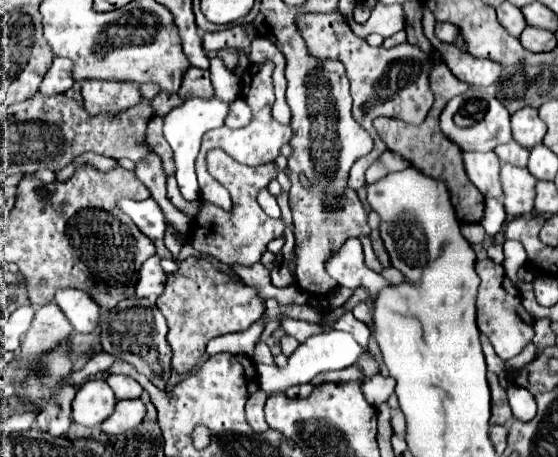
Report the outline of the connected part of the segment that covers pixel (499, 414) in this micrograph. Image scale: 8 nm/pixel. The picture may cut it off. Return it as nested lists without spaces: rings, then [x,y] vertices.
[[[488,372],[488,384],[492,390],[492,418],[490,418],[490,422],[504,424],[512,416],[512,410],[506,400],[506,390],[498,384],[498,376],[494,372]]]

